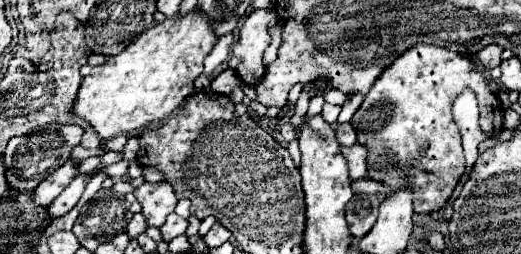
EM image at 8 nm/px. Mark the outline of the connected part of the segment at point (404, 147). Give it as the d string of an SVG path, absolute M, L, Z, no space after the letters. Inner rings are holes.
M418 43L394 59L390 67L384 69L384 79L380 77L362 105L352 117L352 127L356 129L358 141L368 147L368 177L382 181L390 187L402 181L402 175L410 167L434 173L444 179L442 197L440 185L422 183L414 189L416 213L438 211L452 195L458 179L466 171L464 151L460 133L452 119L450 107L454 97L462 89L472 89L480 103L480 127L490 137L496 137L502 129L504 109L498 97L488 89L484 73L472 69L470 61L460 53L452 53L446 47ZM394 155L394 157L392 157ZM430 187L430 189L426 189ZM434 207L434 209L432 209Z

